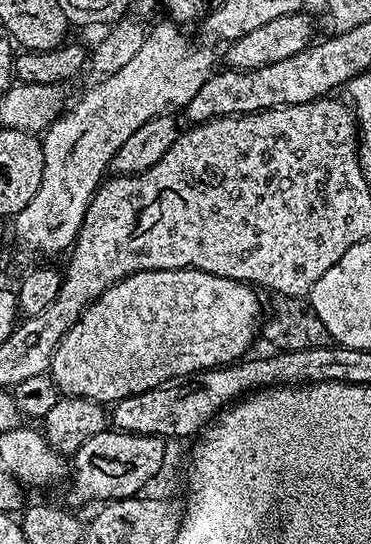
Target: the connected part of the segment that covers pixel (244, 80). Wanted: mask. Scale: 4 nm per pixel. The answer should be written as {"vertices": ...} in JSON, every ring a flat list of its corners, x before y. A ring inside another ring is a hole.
{"vertices":[[316,42,299,54,267,66,244,70,226,67,224,71,214,71,209,81,199,86,199,94,184,105,183,112,189,122,202,124,215,116,246,116,248,112,262,112,282,104,306,104,328,97,342,87,341,83,333,82,333,72,321,72,321,48]]}

